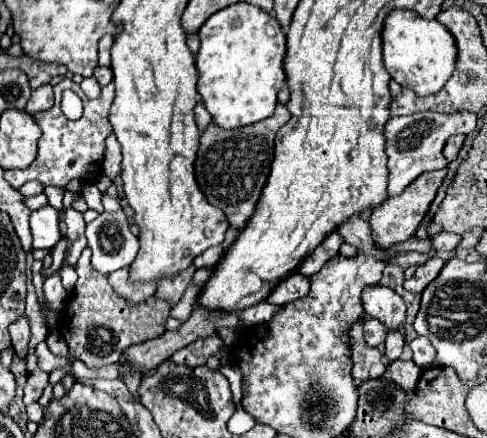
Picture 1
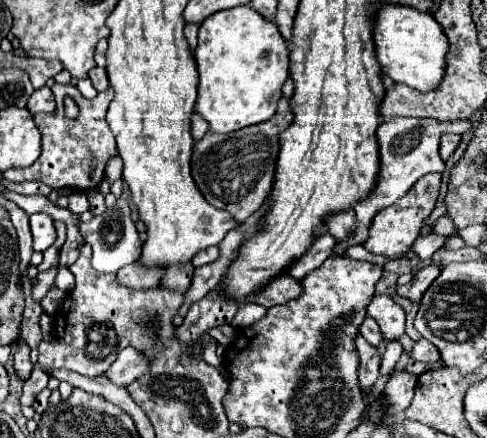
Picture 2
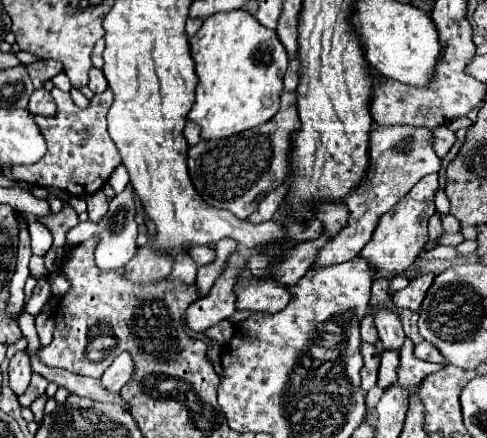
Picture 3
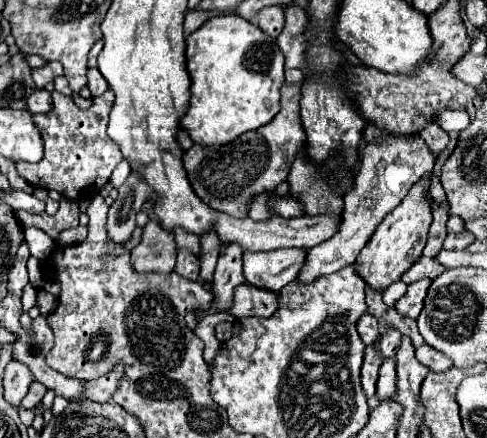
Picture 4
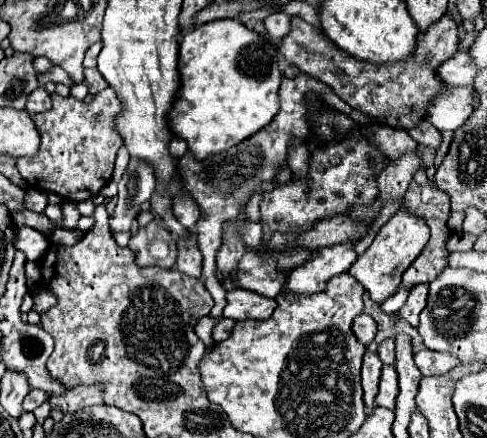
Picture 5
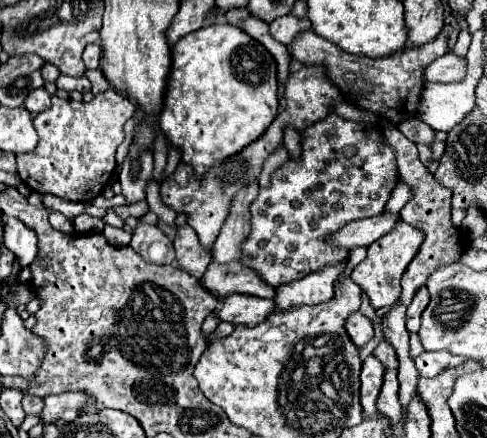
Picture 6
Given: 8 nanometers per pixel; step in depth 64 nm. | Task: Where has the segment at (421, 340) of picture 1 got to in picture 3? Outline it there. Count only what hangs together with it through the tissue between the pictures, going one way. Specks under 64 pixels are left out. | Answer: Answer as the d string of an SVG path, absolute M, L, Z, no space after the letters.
M420 342L420 344L416 344L416 346L414 346L414 354L416 354L416 358L426 360L426 362L446 364L446 362L444 362L444 356L440 356L438 348L432 346L432 344L428 344L428 342Z

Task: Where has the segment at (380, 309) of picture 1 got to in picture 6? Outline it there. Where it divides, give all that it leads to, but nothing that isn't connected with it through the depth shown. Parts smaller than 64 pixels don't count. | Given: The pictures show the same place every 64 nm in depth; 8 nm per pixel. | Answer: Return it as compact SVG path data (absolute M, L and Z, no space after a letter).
M388 342L378 344L378 348L374 350L374 356L376 356L386 368L398 368L398 360L396 360L396 352L394 352L392 344L388 344Z

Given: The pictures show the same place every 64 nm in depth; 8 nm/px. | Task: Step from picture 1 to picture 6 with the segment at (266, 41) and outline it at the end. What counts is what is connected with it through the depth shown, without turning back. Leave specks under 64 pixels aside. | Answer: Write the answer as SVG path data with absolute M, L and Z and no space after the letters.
M214 22L172 46L170 88L166 90L160 128L170 138L172 146L182 150L182 160L194 166L196 174L204 174L212 164L240 152L254 142L278 114L278 66L274 56L240 26L228 22Z

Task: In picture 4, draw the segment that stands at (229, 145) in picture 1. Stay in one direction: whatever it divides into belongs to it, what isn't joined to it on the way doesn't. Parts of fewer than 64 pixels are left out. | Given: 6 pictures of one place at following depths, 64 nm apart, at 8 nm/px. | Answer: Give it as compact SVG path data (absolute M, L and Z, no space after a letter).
M300 84L282 86L282 108L272 122L242 134L236 142L222 146L194 144L184 152L184 168L192 190L214 210L222 210L234 218L246 218L256 194L274 190L290 172L292 162L300 156L306 136L300 120Z

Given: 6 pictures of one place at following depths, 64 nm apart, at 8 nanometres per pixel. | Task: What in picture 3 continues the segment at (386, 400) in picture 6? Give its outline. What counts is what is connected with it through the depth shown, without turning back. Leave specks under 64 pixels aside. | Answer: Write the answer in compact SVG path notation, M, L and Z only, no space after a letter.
M384 352L382 354L382 366L380 366L380 376L378 376L378 384L382 388L388 388L390 384L396 382L396 372L398 372L398 352Z

